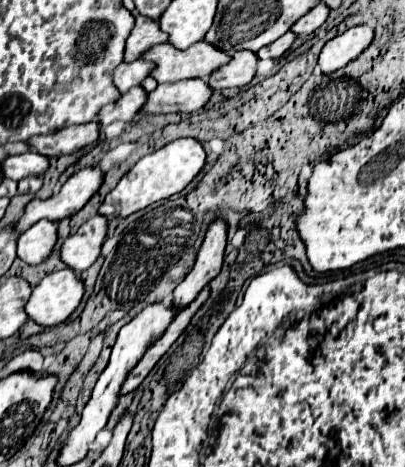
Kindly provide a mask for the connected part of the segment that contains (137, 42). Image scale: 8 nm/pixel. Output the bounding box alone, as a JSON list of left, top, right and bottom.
[125,16,167,62]

